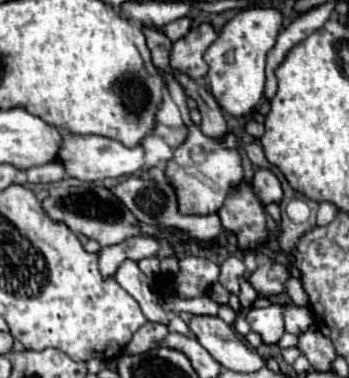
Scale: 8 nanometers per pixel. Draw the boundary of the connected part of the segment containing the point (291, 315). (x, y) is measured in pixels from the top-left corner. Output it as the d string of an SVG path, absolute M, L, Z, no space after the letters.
M285 305L283 307L283 317L285 317L285 331L299 335L313 323L313 315L309 307L295 307L295 305Z

